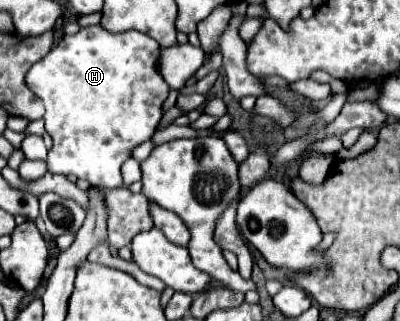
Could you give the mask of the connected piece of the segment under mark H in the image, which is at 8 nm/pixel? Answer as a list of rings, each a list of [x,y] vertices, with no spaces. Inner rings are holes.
[[[87,26],[87,28],[81,28],[81,30],[79,30],[77,34],[73,34],[73,36],[63,36],[61,42],[55,44],[55,46],[51,48],[51,52],[49,52],[43,60],[39,60],[39,62],[27,72],[27,76],[25,76],[25,82],[27,82],[29,90],[31,90],[35,96],[39,96],[39,98],[43,100],[43,104],[45,104],[45,116],[43,116],[45,132],[53,138],[53,148],[49,150],[49,156],[47,156],[47,170],[53,172],[53,174],[75,174],[77,178],[87,180],[91,186],[105,186],[105,188],[119,188],[119,186],[123,186],[123,178],[121,178],[121,166],[123,166],[123,162],[131,156],[131,148],[143,144],[145,140],[149,140],[149,138],[155,134],[157,124],[159,124],[159,120],[161,120],[161,116],[163,116],[163,108],[161,108],[161,106],[163,106],[163,102],[167,100],[169,86],[167,86],[167,82],[163,80],[163,76],[159,74],[157,64],[159,64],[159,44],[157,44],[151,36],[147,36],[147,34],[143,34],[143,32],[131,30],[131,32],[111,34],[111,32],[107,32],[105,28],[101,28],[101,26]]]

